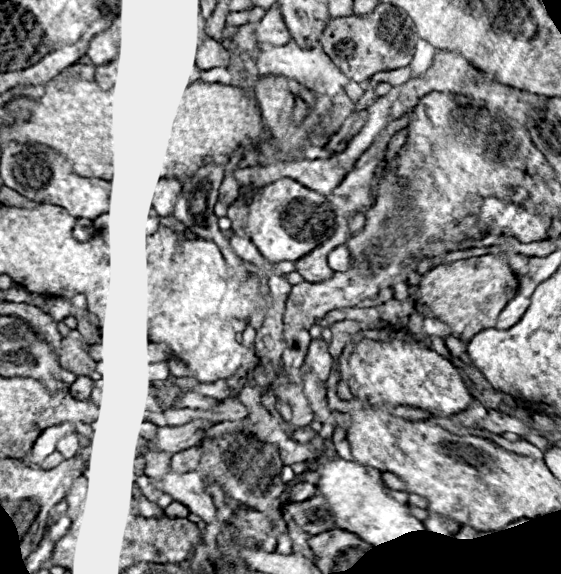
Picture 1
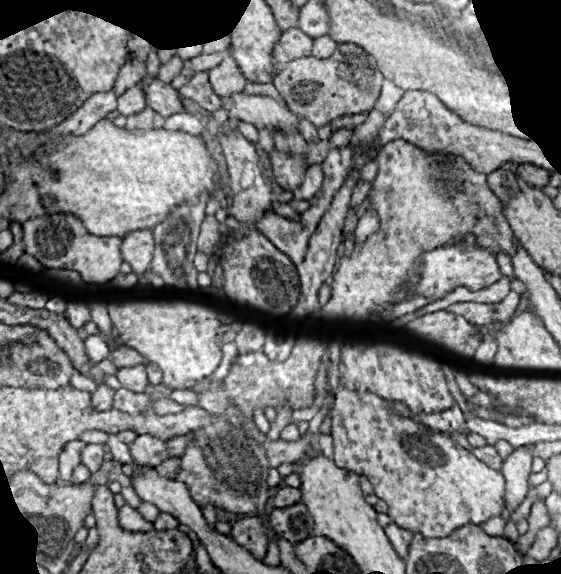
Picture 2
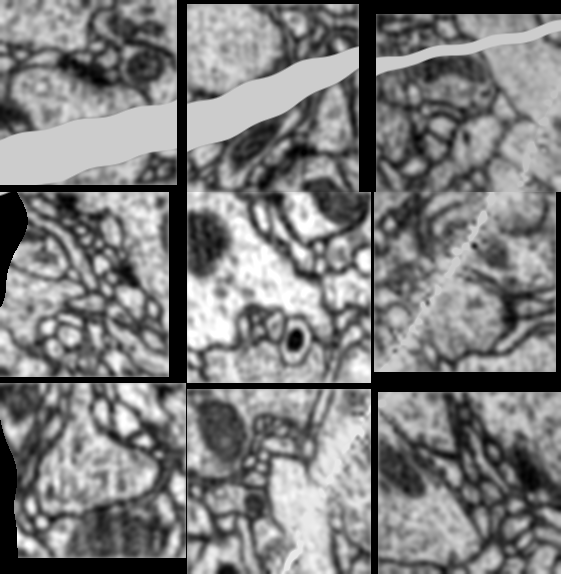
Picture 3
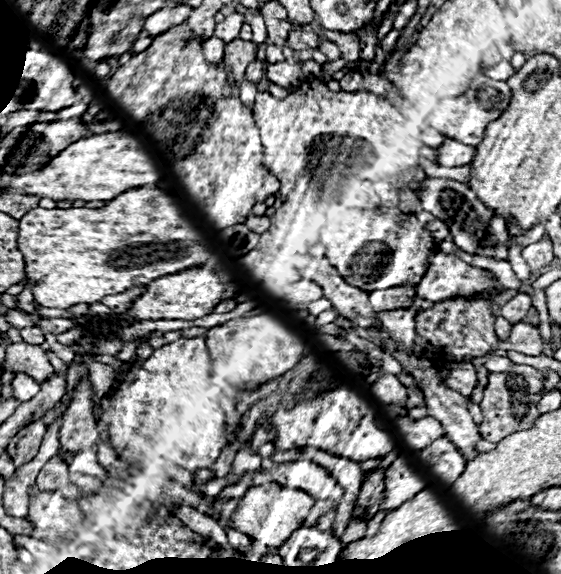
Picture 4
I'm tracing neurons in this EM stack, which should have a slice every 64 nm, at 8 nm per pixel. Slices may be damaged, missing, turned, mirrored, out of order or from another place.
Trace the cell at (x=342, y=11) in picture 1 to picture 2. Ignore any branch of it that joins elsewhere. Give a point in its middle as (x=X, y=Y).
(x=294, y=43)

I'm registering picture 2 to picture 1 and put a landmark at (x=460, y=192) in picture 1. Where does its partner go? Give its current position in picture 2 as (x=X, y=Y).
(x=411, y=251)

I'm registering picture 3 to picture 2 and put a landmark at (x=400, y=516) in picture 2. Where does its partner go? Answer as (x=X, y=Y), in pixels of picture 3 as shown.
(x=354, y=525)

